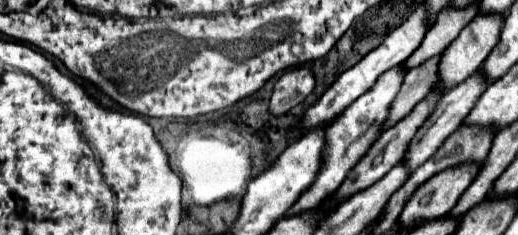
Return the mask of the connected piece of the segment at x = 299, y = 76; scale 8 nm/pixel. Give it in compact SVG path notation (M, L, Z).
M289 68L275 84L269 110L271 114L285 114L301 104L315 88L315 76L309 68Z

